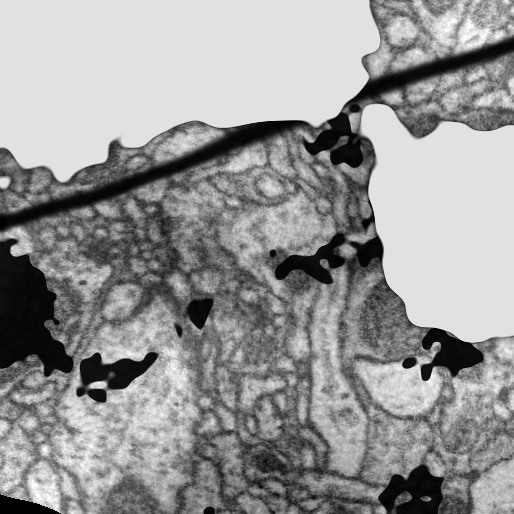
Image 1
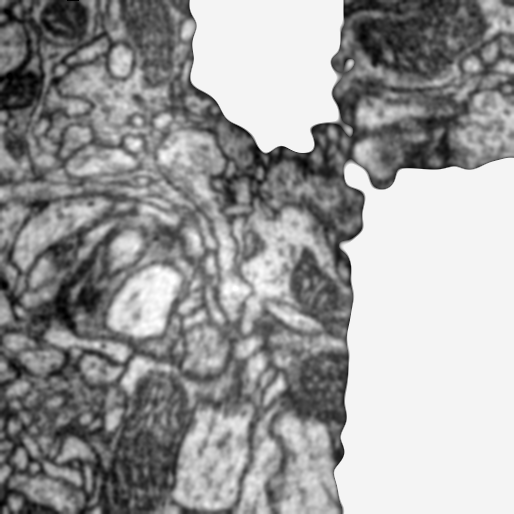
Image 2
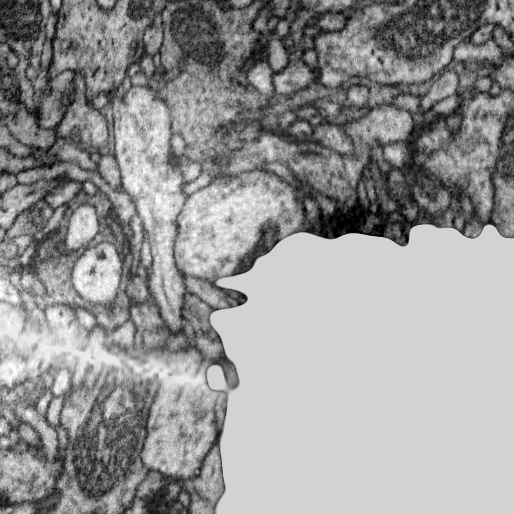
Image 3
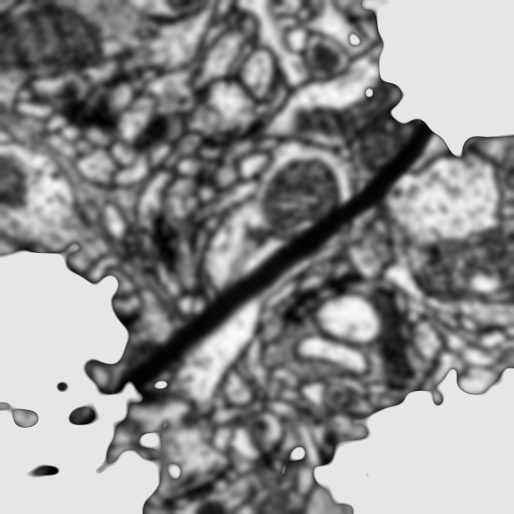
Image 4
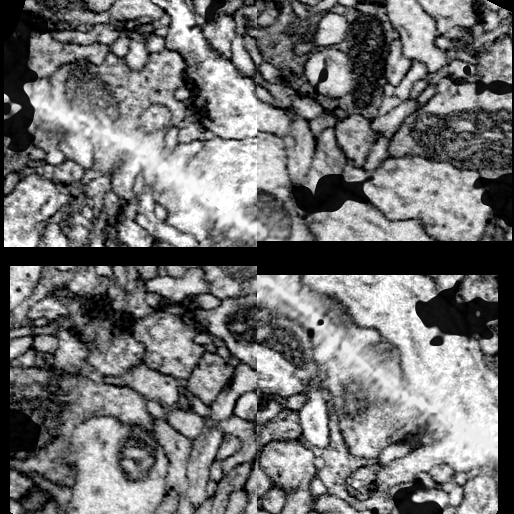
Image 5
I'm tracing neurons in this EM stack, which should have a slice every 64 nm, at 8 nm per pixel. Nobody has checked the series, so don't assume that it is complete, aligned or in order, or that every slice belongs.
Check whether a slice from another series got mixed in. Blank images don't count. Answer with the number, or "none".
none

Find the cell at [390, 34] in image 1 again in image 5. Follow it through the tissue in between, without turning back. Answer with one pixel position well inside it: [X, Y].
[417, 29]

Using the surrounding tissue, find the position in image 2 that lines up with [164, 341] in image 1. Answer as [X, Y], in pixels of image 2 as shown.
[410, 161]

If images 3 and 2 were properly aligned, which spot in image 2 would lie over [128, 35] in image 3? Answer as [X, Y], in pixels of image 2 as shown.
[148, 97]

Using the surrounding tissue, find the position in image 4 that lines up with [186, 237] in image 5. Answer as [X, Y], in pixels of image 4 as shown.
[238, 194]

